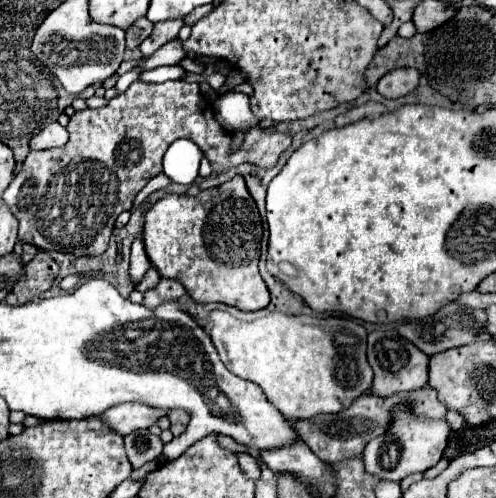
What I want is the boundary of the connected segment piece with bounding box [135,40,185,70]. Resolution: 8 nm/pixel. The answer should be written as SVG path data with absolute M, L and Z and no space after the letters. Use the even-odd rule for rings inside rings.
M171 40L171 42L163 44L159 50L155 50L149 58L139 62L135 68L137 70L151 70L151 68L157 68L157 66L179 64L181 58L185 58L185 54L181 52L181 42L179 40Z

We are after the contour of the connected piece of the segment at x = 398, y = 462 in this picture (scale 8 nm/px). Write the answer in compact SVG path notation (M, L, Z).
M401 402L391 408L391 424L387 432L373 438L365 446L363 456L365 456L367 472L383 480L403 480L413 472L425 472L427 468L435 466L441 460L443 450L447 446L449 432L451 426L447 420L437 420L437 418L417 414L411 404Z

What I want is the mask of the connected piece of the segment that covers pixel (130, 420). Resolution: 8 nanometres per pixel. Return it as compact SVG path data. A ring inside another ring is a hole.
M119 404L117 408L109 408L109 412L101 414L101 422L121 436L127 436L129 432L149 428L157 422L159 416L165 416L165 410L149 408L145 404Z

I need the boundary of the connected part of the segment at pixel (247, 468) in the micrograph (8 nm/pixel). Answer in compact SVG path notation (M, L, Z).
M241 452L241 454L237 454L237 458L239 458L239 466L241 466L241 470L243 470L249 478L257 480L257 478L261 476L261 470L259 470L259 466L257 466L257 462L255 462L253 456Z

